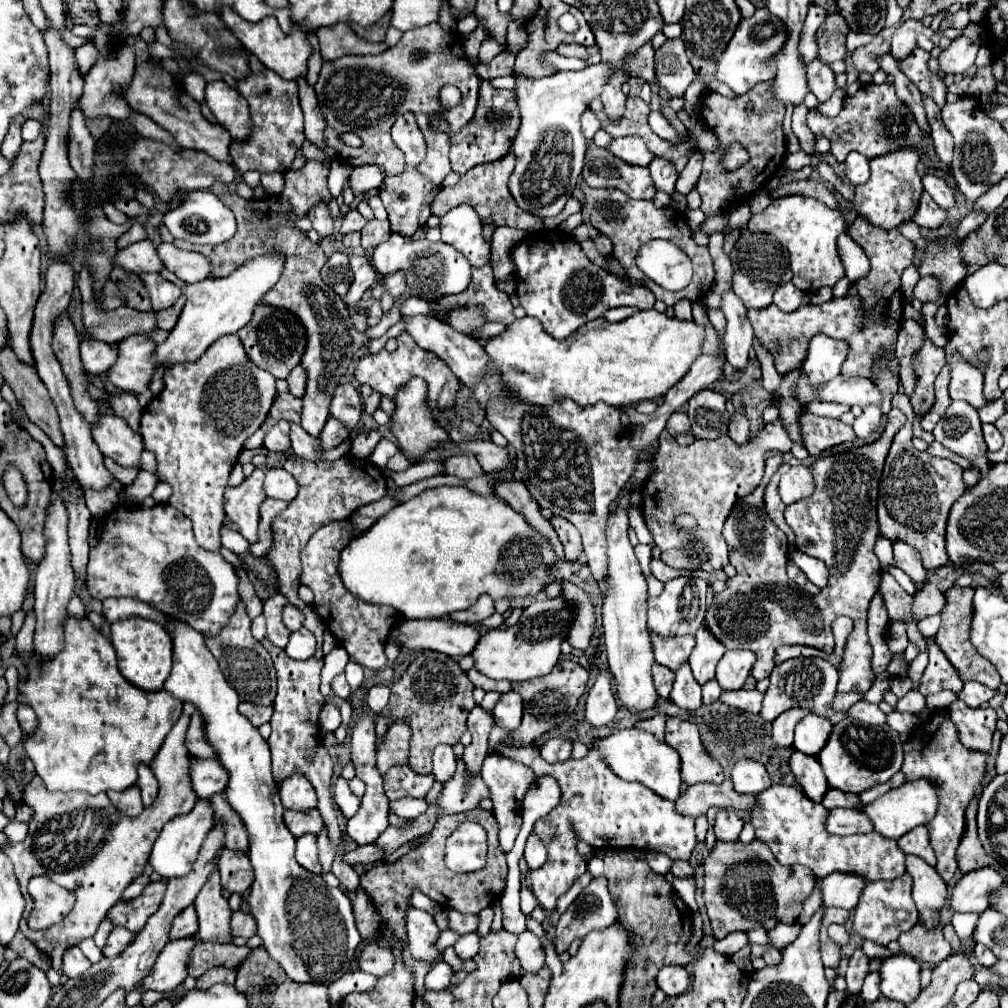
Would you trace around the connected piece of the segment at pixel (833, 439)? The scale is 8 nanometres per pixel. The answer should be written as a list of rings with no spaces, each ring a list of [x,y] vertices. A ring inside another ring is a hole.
[[[804,414],[802,426],[804,426],[802,428],[804,444],[812,458],[818,458],[824,450],[844,442],[852,442],[856,438],[852,426],[840,424],[840,420],[832,420],[832,418],[818,418],[812,414]]]

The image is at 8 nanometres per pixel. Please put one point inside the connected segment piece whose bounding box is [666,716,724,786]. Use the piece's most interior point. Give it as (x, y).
(698, 766)

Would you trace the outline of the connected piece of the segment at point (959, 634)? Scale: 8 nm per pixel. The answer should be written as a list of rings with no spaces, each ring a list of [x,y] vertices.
[[[952,586],[948,592],[946,592],[946,608],[942,610],[942,626],[936,634],[936,644],[942,646],[942,652],[946,654],[946,658],[952,662],[952,666],[956,668],[958,676],[968,682],[968,680],[976,680],[976,682],[982,682],[990,688],[998,688],[1000,684],[1000,674],[998,670],[992,666],[990,660],[982,658],[982,654],[978,654],[978,650],[974,650],[972,642],[970,642],[970,618],[974,614],[974,608],[972,608],[972,598],[974,598],[974,590],[972,588],[958,588],[958,586]]]

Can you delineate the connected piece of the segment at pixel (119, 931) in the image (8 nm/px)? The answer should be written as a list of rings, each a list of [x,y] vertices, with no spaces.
[[[114,928],[108,936],[108,942],[106,942],[106,948],[102,950],[104,956],[112,958],[114,954],[120,954],[122,950],[126,950],[126,946],[134,940],[134,934],[126,928]]]

